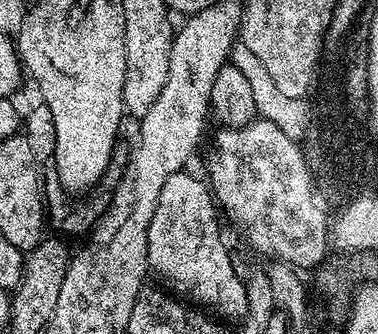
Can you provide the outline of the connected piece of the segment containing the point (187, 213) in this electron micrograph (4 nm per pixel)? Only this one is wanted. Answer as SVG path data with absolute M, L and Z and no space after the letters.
M183 170L172 174L172 178L164 182L164 190L160 190L156 214L152 214L152 222L146 231L149 271L153 275L155 272L175 297L199 309L219 312L214 313L219 317L245 317L248 306L246 286L222 241L222 232L218 229L220 212L215 198L205 179L197 180L188 173Z

